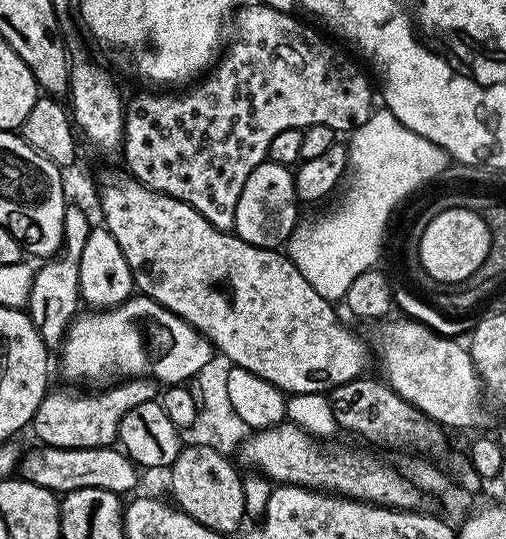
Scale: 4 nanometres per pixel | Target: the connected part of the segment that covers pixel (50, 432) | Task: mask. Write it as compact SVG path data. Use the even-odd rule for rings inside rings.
M143 377L122 380L114 389L102 393L53 393L46 392L31 422L31 430L42 446L64 449L107 447L118 440L119 423L131 407L147 403L158 396L159 389L152 380Z

